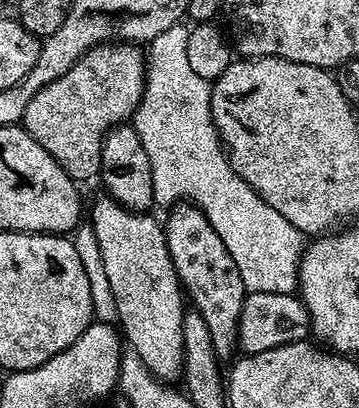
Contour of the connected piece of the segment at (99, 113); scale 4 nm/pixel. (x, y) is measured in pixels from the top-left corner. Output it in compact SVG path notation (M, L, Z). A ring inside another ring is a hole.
M106 42L88 48L55 82L43 86L27 102L23 127L65 168L75 182L89 180L101 170L105 136L136 112L145 93L147 56L133 42Z

